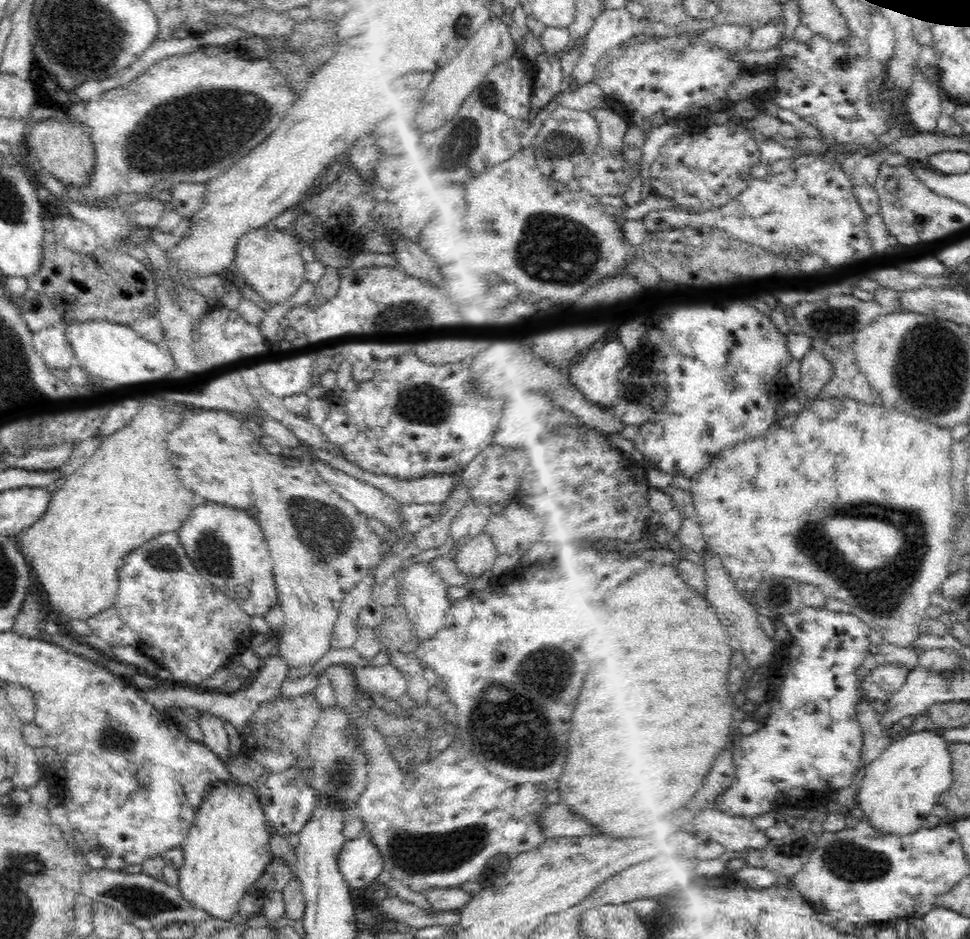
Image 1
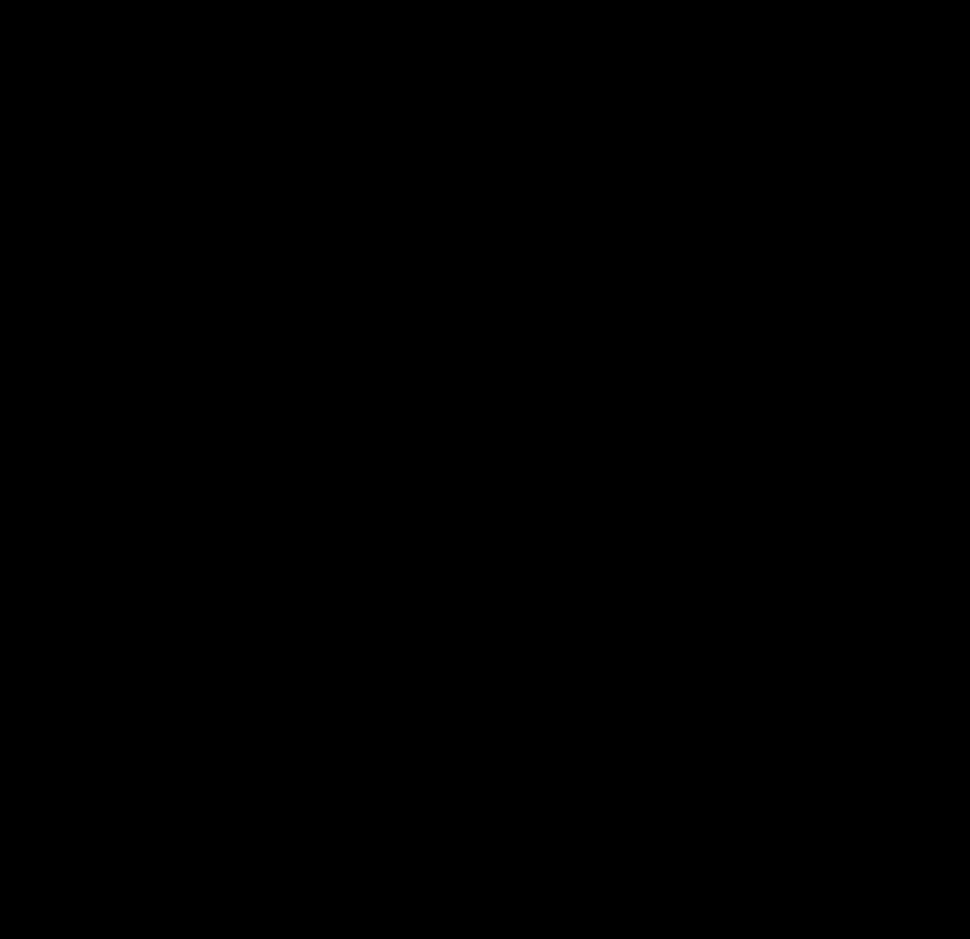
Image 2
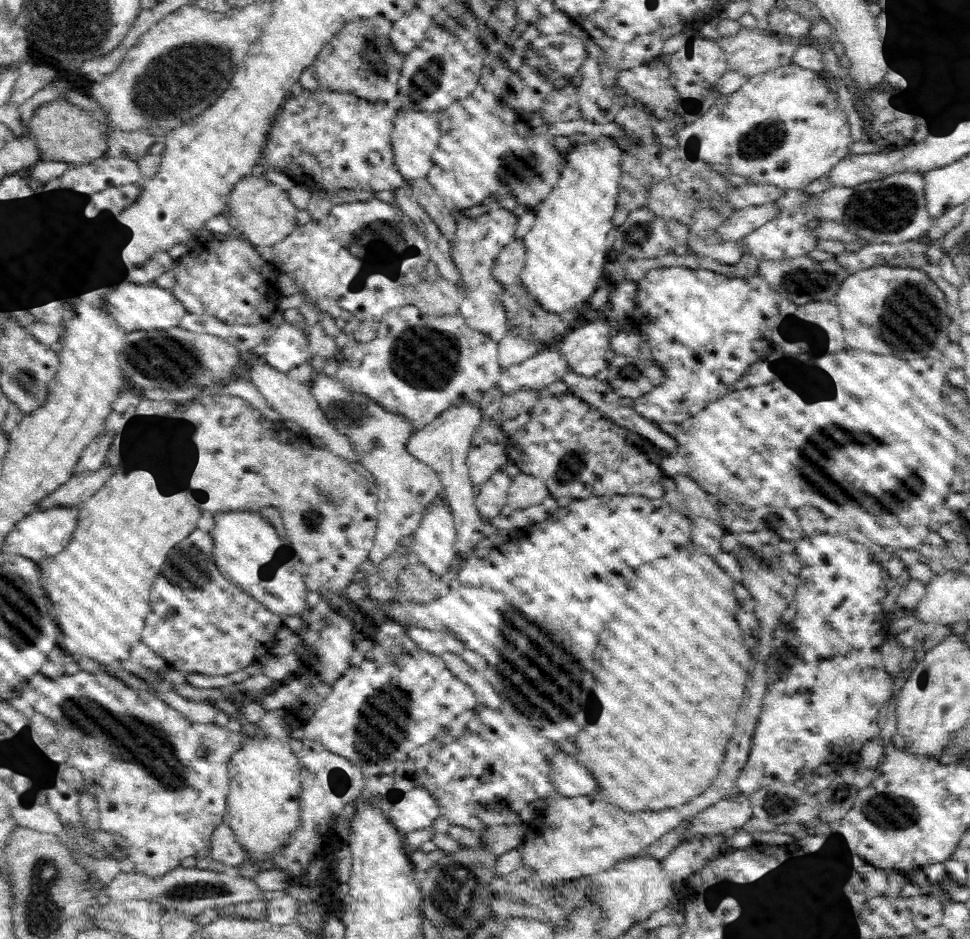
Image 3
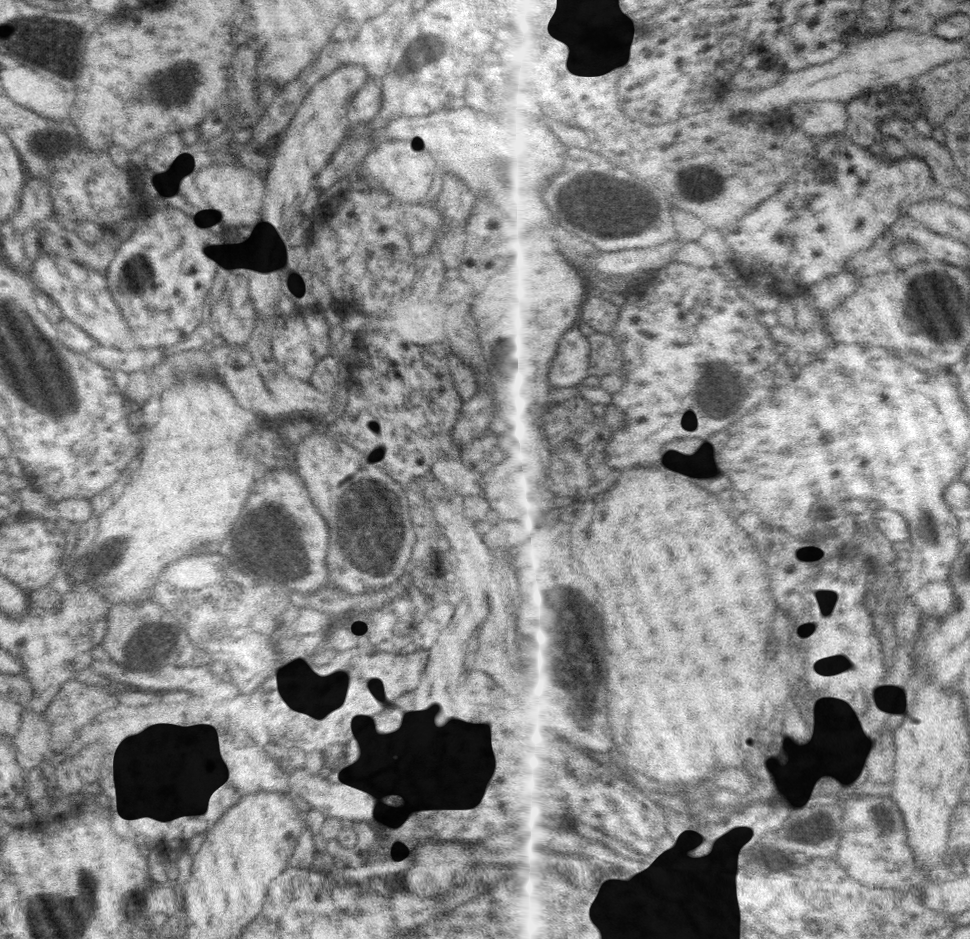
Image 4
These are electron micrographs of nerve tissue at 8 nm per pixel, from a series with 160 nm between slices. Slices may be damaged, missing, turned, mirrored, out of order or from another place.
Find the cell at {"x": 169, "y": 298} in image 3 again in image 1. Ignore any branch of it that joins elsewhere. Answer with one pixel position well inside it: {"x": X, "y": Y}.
{"x": 113, "y": 354}

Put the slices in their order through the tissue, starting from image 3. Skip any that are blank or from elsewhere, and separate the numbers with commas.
3, 1, 4

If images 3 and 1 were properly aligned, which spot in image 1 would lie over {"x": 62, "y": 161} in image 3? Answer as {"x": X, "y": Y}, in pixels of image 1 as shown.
{"x": 68, "y": 194}

